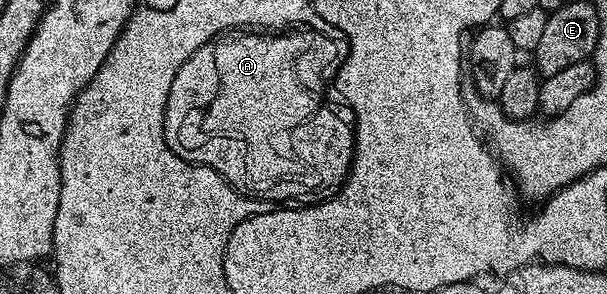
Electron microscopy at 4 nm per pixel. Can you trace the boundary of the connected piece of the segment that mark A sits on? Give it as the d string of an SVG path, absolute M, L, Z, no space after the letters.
M295 28L290 32L243 32L239 35L241 35L240 38L235 38L232 42L220 42L223 40L219 40L214 43L220 86L217 88L212 103L209 104L203 114L204 128L214 134L228 134L231 138L243 142L249 151L249 161L254 173L259 174L259 178L292 177L300 187L335 185L338 187L351 173L351 159L355 156L355 135L352 123L348 119L346 122L345 119L338 118L329 107L323 106L323 89L326 88L327 82L329 86L329 79L339 73L341 46L339 50L338 44L333 39L326 38L326 33L323 30L312 30L310 28Z

